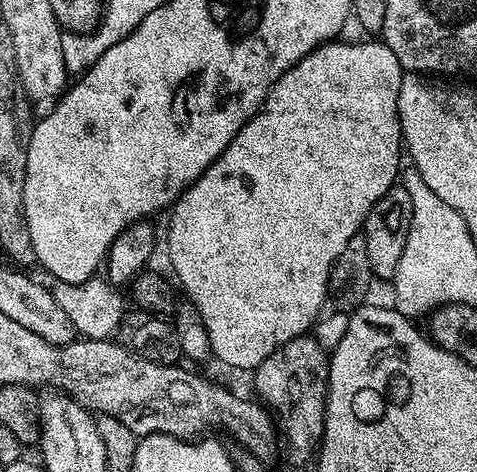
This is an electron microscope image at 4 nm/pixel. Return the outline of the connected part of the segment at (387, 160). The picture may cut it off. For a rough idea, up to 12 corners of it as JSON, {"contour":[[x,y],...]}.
{"contour":[[328,42],[171,205],[254,370],[312,331],[400,175],[405,69]]}

